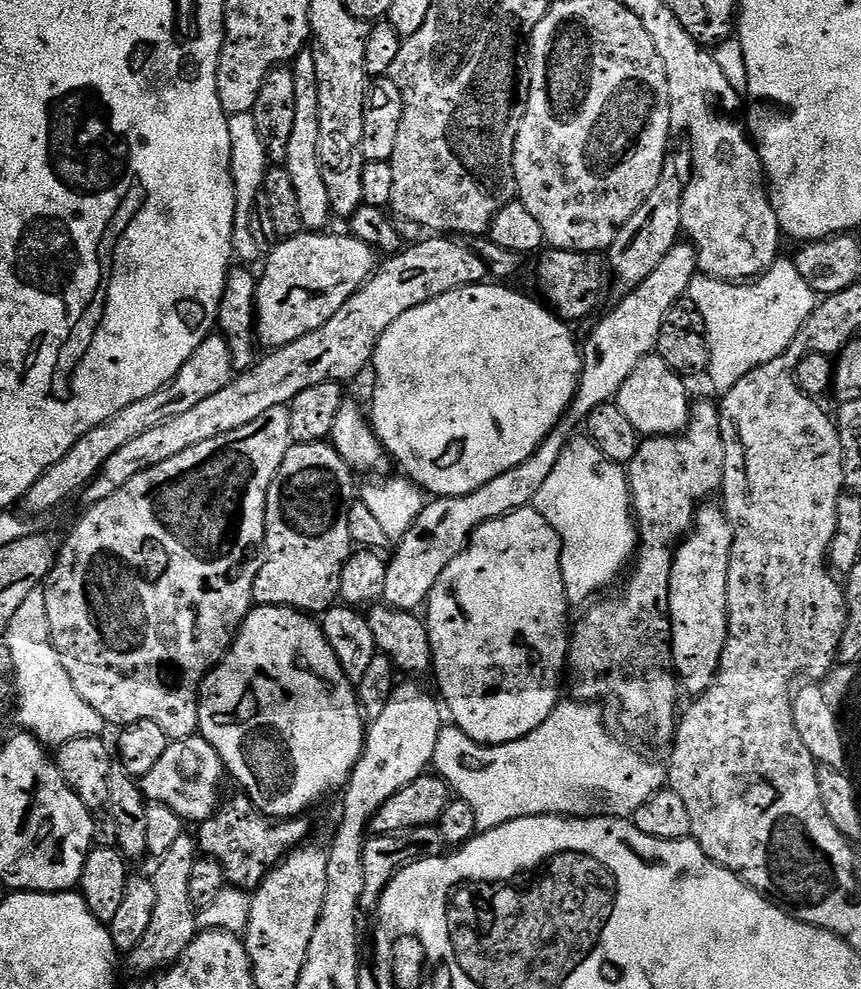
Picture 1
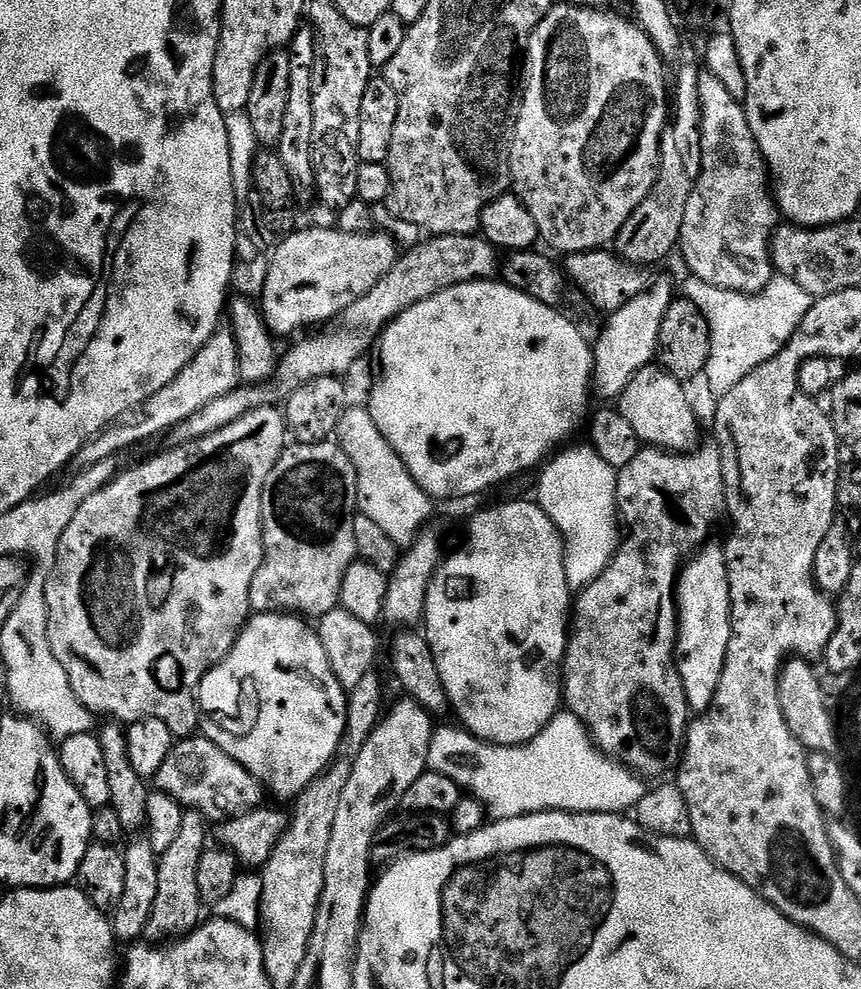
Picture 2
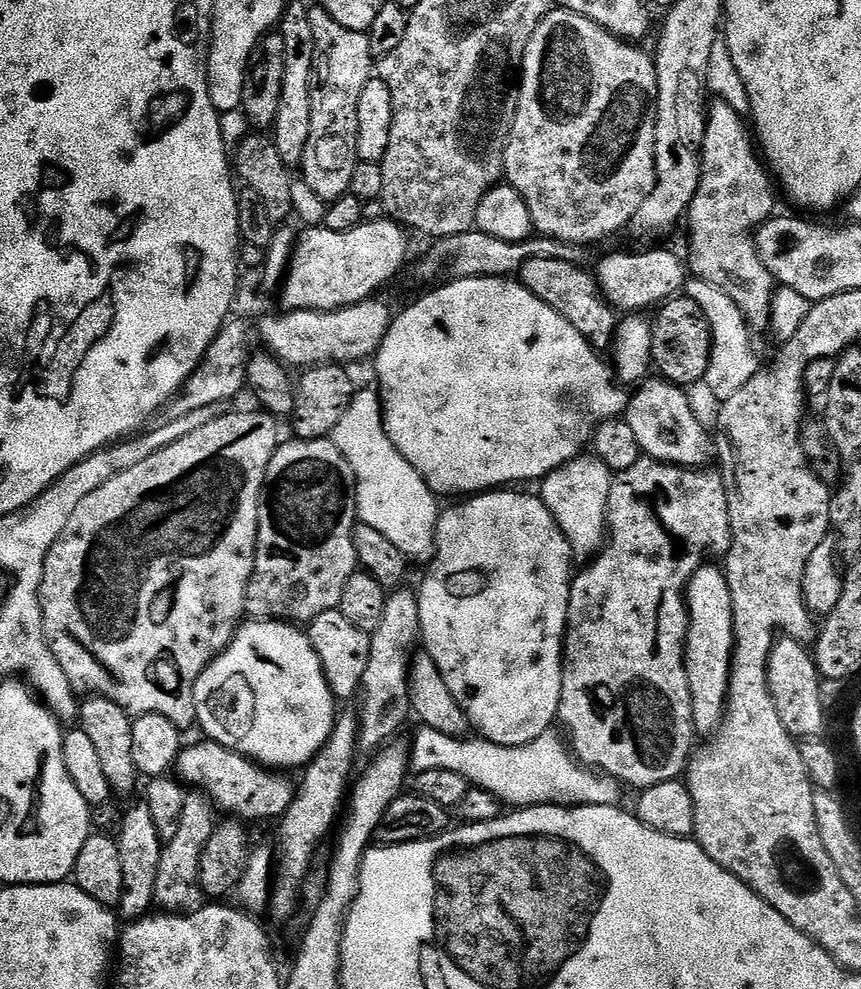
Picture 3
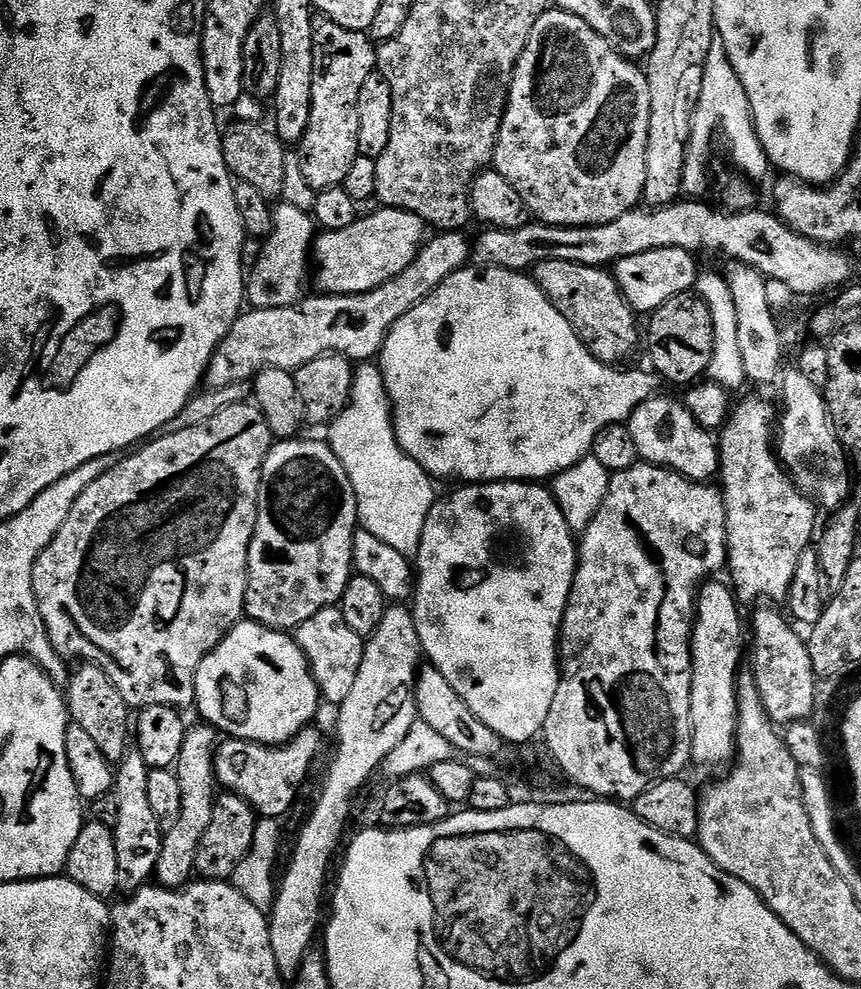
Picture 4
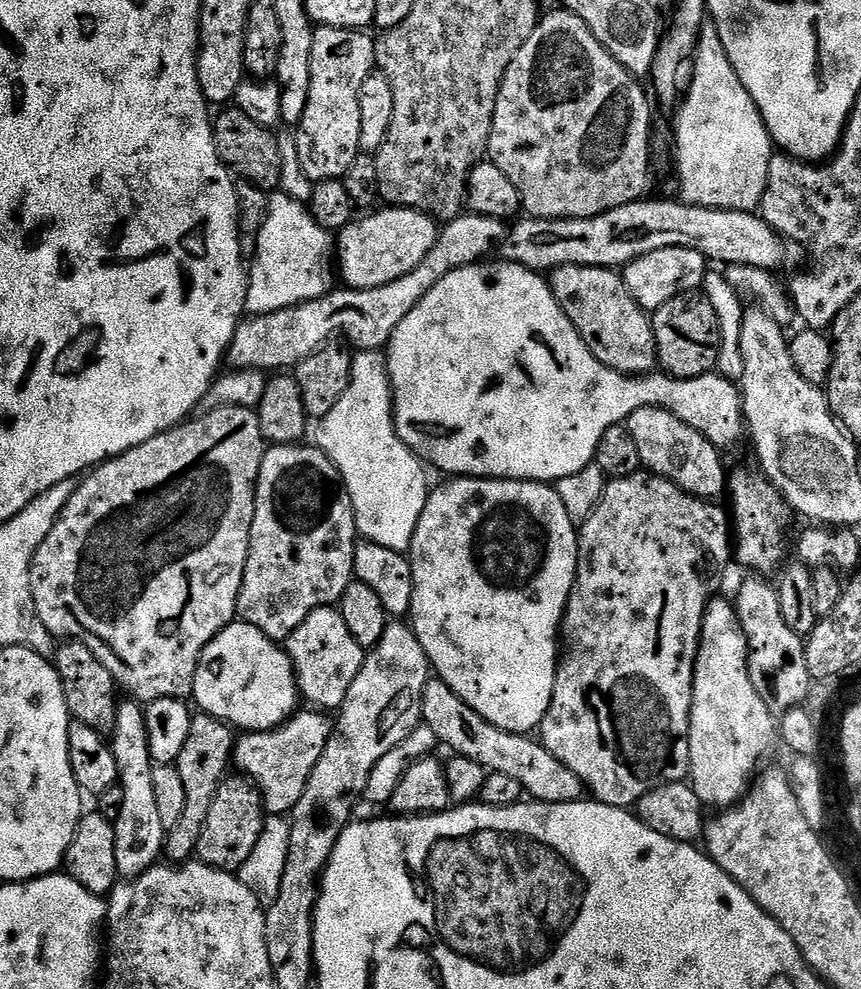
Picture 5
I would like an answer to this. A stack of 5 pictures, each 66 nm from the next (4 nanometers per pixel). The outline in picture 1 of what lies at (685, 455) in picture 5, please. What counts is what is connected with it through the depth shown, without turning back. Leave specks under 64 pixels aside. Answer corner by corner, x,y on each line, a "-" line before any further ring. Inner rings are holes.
653,354
634,366
634,374
622,382
622,390
618,390
614,403
622,410
622,414
626,414
630,426
634,426
641,437
678,436
690,419
690,399
684,380
681,373
666,366
659,354

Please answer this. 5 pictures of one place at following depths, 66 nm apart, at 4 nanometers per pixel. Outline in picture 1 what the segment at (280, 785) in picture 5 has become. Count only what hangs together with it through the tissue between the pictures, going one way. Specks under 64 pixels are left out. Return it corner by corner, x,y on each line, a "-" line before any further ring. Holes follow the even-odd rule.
197,734
185,740
171,741
166,754
158,758
150,774
139,777
138,783
149,804
168,806
181,820
198,826
216,813
222,800
220,783
223,780
226,780
226,773
218,752
210,746
210,742
206,742
204,736

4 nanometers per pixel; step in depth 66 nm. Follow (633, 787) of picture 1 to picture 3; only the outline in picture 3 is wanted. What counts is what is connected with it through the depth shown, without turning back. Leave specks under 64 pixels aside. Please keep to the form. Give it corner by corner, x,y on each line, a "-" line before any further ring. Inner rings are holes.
423,726
417,729
416,737
410,740
410,768
413,773
435,768
454,770
462,774
469,785
490,790
490,794
497,796
501,805
522,809
537,804
606,806
621,803
620,781
597,774
577,763
565,741
559,735
555,736
555,731
549,730
529,744
507,748
501,744
491,744
483,738
472,740
473,738
438,734
438,730

